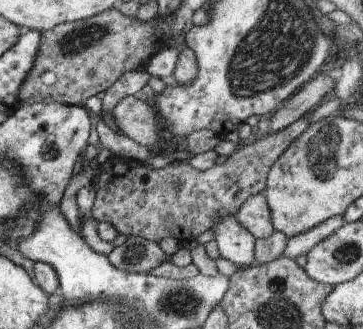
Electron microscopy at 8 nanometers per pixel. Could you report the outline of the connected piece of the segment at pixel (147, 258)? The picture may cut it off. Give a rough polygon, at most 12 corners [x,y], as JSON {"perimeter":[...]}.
{"perimeter":[[130,237],[108,255],[119,270],[148,273],[166,260],[157,242]]}

